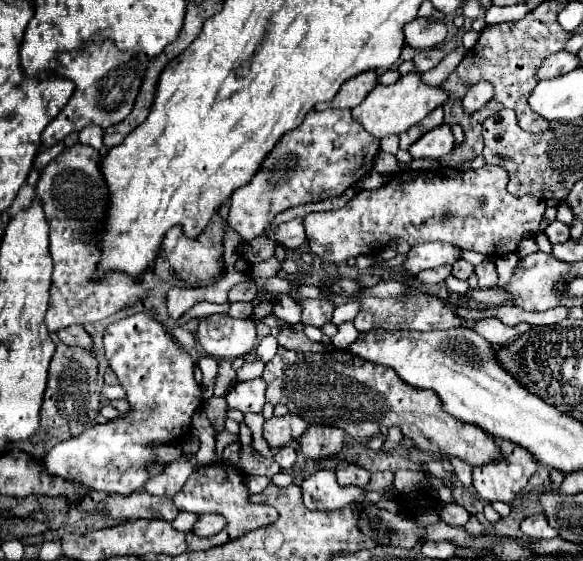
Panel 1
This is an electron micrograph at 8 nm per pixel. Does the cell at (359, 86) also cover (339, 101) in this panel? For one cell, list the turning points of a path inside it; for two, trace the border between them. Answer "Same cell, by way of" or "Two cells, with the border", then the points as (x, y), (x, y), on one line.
Same cell, by way of (350, 93)

